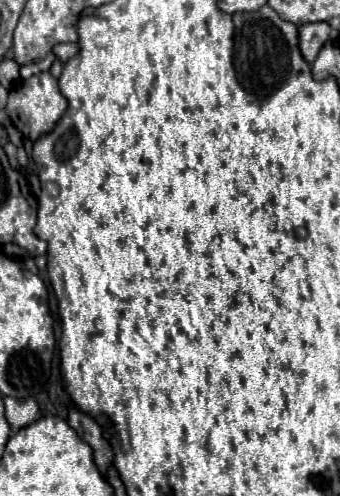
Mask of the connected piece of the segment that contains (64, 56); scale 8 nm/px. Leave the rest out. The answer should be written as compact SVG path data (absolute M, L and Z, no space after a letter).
M71 42L71 44L57 44L57 46L53 48L53 52L55 52L55 56L59 56L61 62L65 62L65 60L69 60L69 56L75 56L75 54L77 54L77 48L79 48L77 42Z

